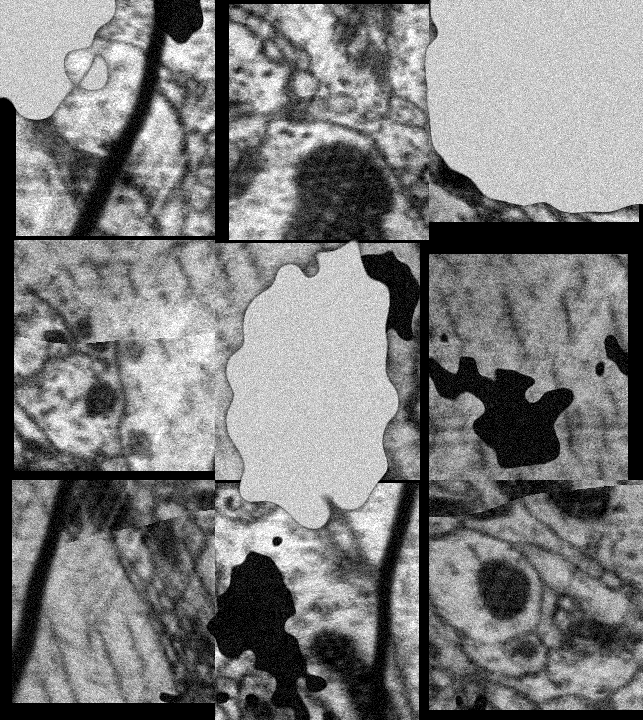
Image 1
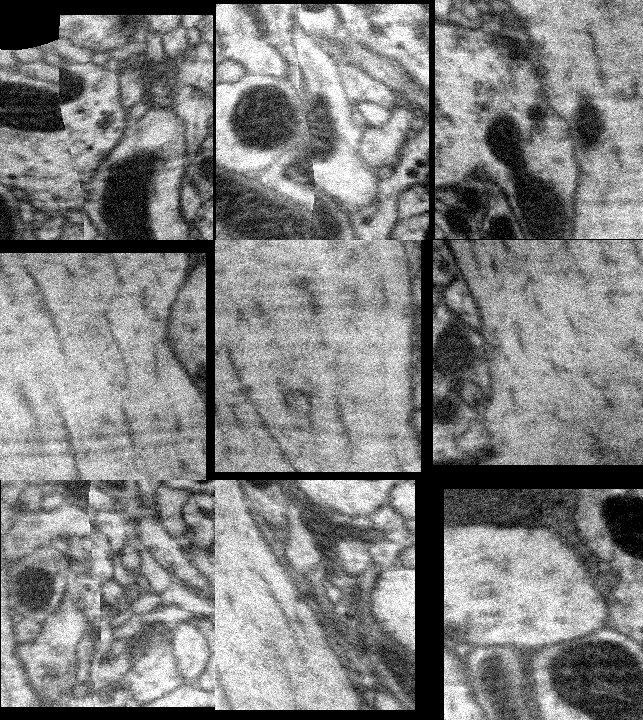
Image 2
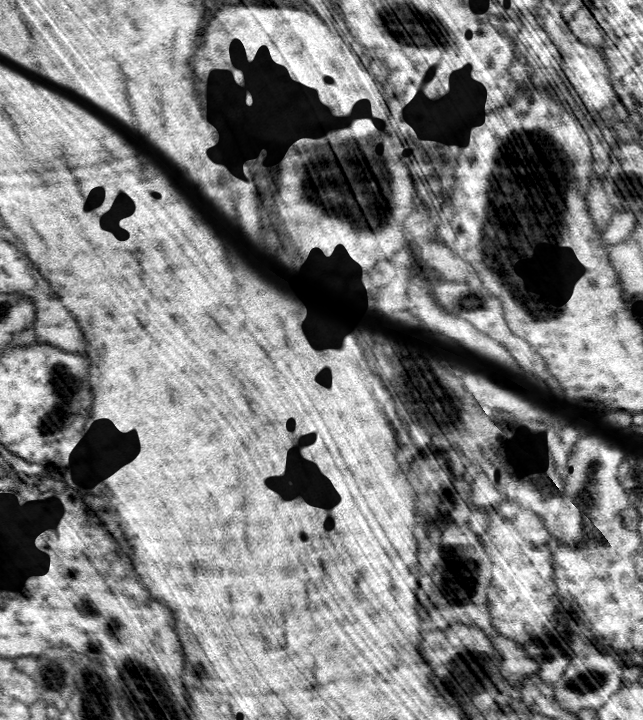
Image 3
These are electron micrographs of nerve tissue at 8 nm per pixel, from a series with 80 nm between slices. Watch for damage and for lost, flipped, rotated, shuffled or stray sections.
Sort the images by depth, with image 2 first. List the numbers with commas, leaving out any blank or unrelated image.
2, 3, 1

